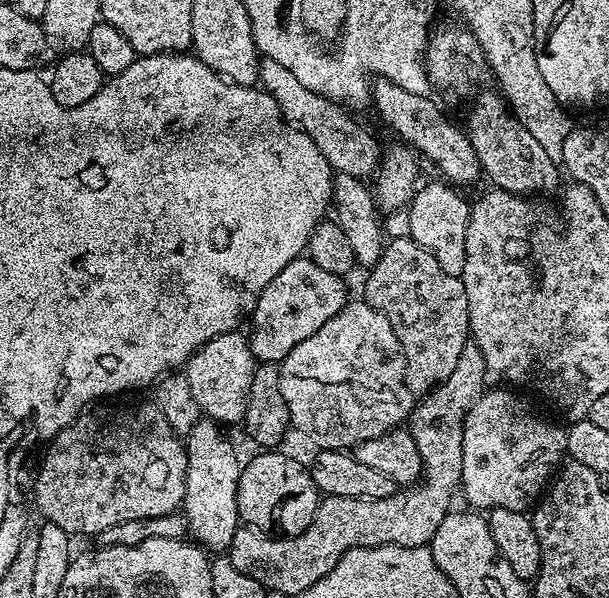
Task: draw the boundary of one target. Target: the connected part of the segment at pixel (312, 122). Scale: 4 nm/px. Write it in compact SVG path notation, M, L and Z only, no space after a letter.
M262 58L258 63L258 82L261 89L276 100L278 111L282 113L282 120L287 126L308 135L312 144L328 160L331 171L347 174L352 178L369 179L379 169L380 153L378 142L358 123L346 116L347 111L337 102L304 88L296 76L284 64L276 64L276 60Z

